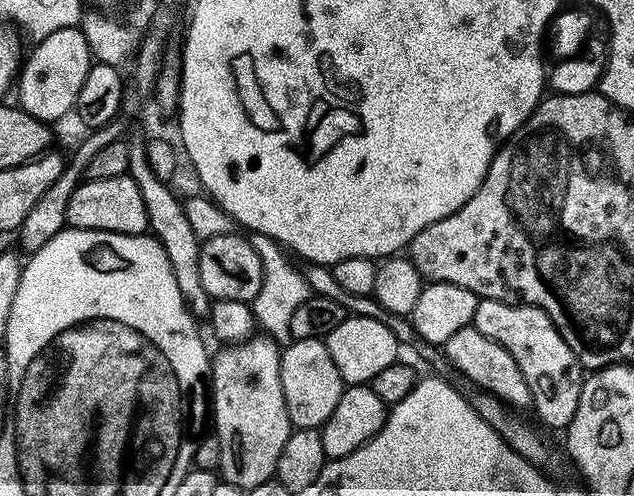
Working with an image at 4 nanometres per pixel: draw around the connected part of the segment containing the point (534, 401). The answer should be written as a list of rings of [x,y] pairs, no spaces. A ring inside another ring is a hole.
[[[481,298],[473,325],[477,332],[481,332],[481,336],[489,336],[489,340],[501,344],[501,348],[505,348],[505,352],[517,360],[517,368],[521,368],[521,376],[525,376],[525,384],[529,384],[531,389],[531,406],[539,413],[540,420],[559,432],[566,431],[573,420],[573,412],[577,412],[577,400],[581,396],[585,371],[577,356],[573,356],[573,348],[565,344],[561,332],[557,332],[547,313],[536,306],[514,306],[511,302]]]

